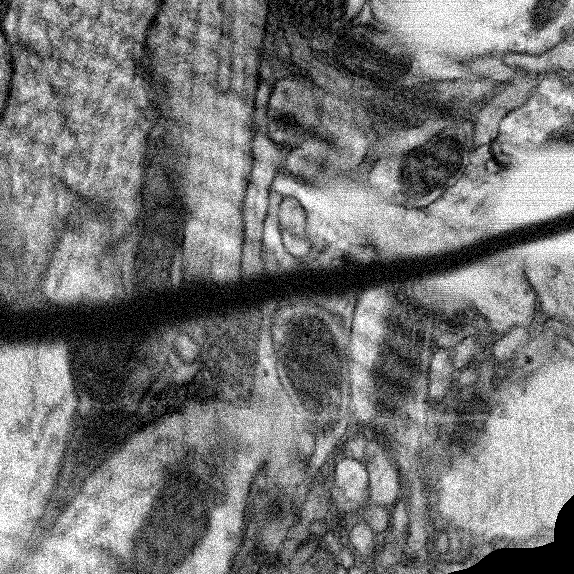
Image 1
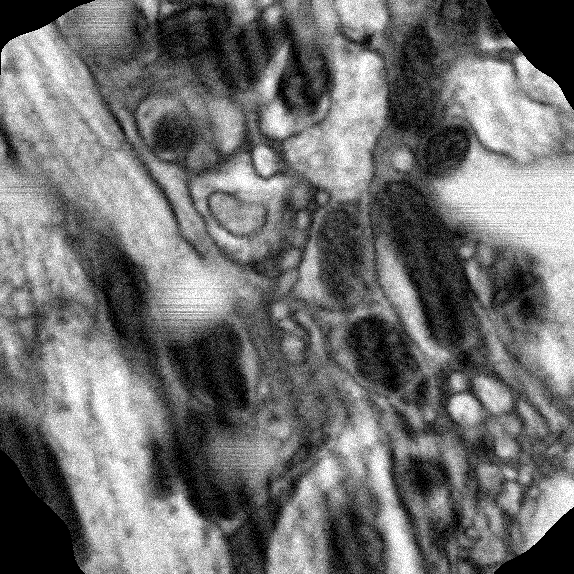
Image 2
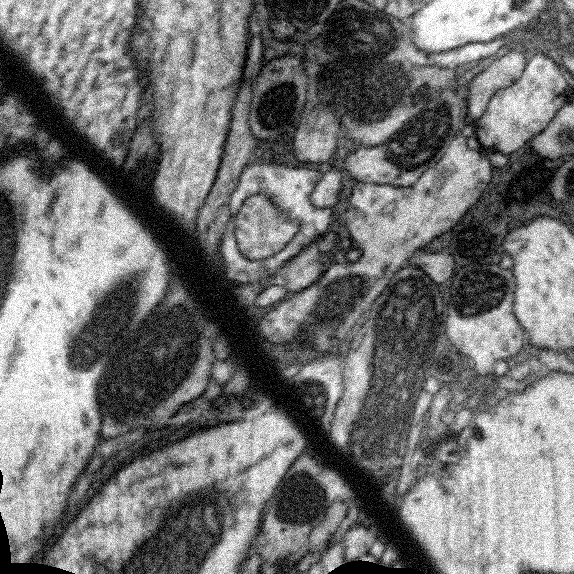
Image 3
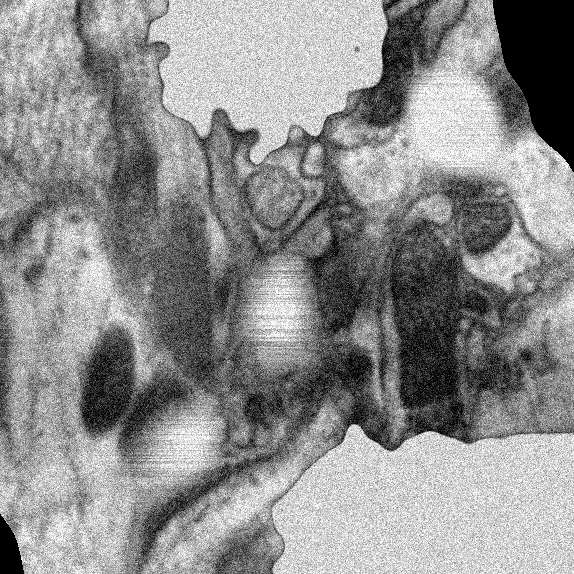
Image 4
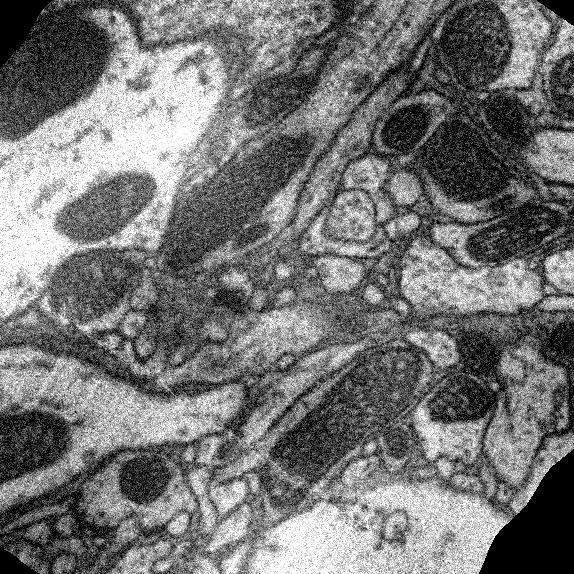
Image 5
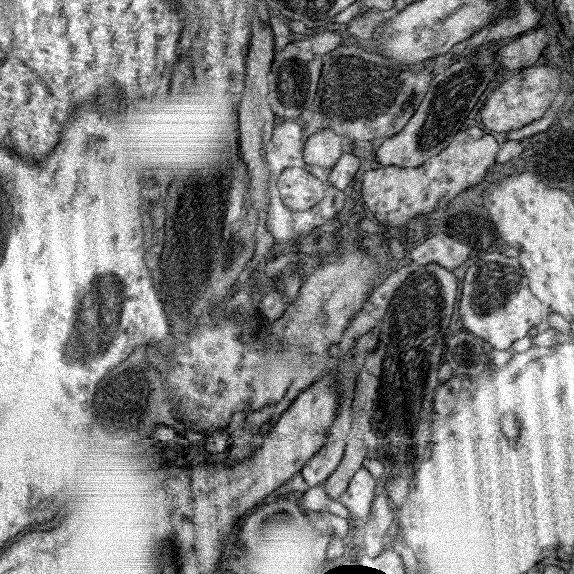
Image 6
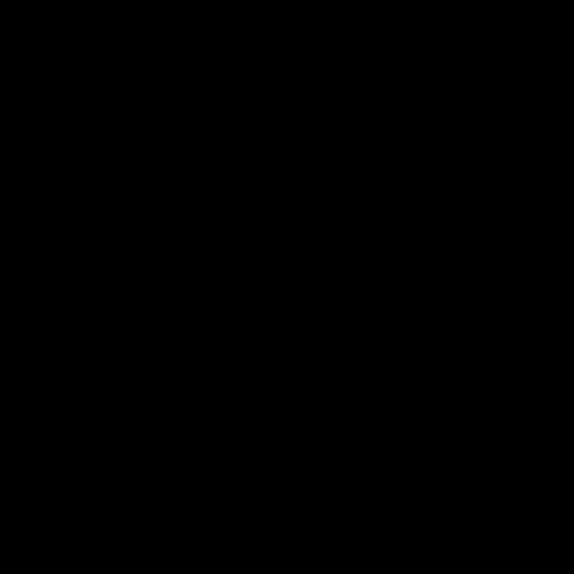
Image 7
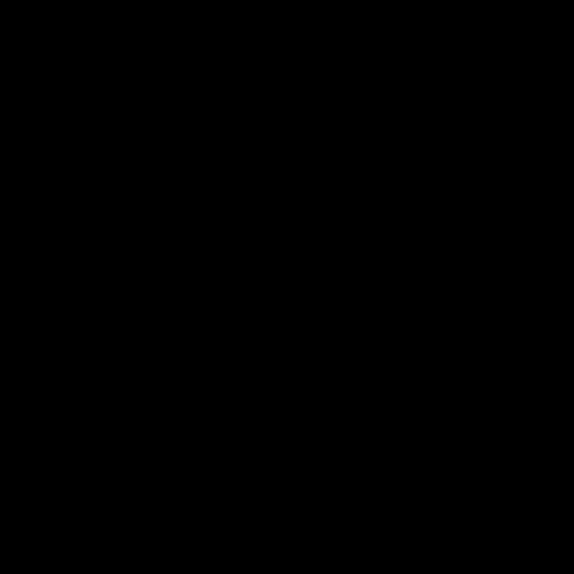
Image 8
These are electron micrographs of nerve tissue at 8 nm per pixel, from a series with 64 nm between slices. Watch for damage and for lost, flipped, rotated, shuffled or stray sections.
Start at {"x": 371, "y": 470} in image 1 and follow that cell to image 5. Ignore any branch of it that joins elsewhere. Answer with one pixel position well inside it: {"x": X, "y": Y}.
{"x": 233, "y": 529}

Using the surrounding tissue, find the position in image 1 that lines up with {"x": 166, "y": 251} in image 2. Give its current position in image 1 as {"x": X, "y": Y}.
{"x": 218, "y": 213}

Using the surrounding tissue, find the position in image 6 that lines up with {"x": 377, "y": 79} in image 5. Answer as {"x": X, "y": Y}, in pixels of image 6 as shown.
{"x": 242, "y": 65}

